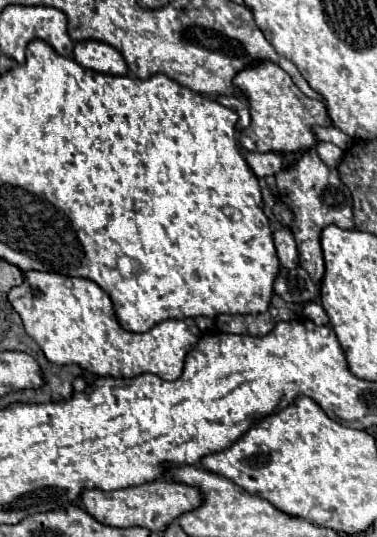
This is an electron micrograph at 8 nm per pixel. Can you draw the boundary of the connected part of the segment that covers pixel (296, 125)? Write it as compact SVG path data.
M260 63L252 69L244 69L234 77L234 85L240 87L250 99L252 123L240 133L240 141L248 151L258 153L296 153L316 147L318 139L312 127L332 127L326 113L326 105L318 99L306 97L290 79L290 75L276 63Z

